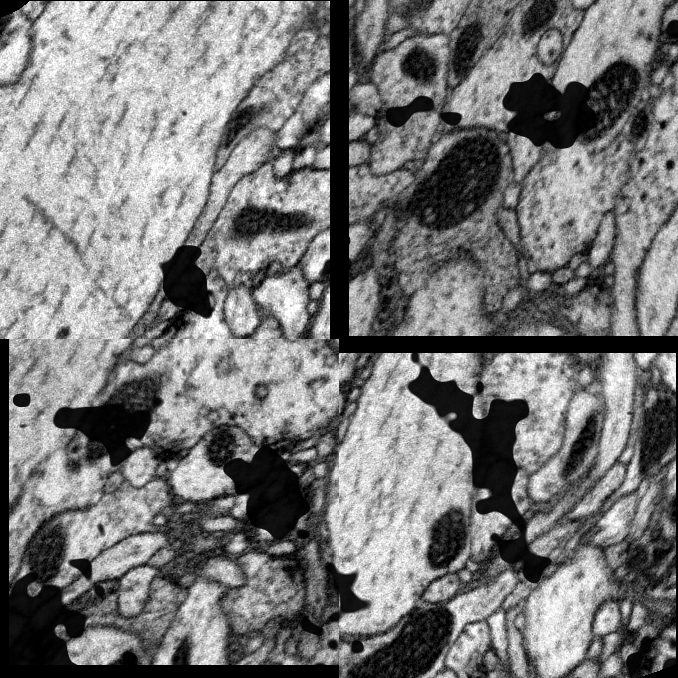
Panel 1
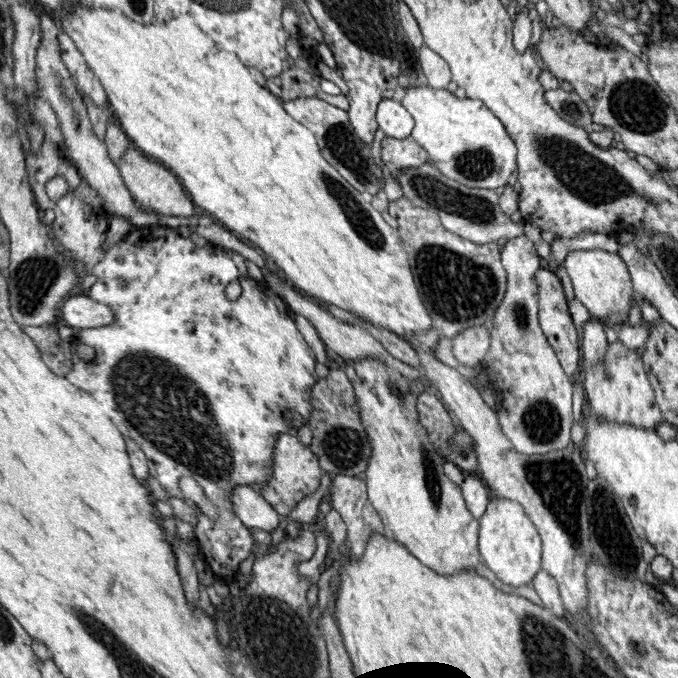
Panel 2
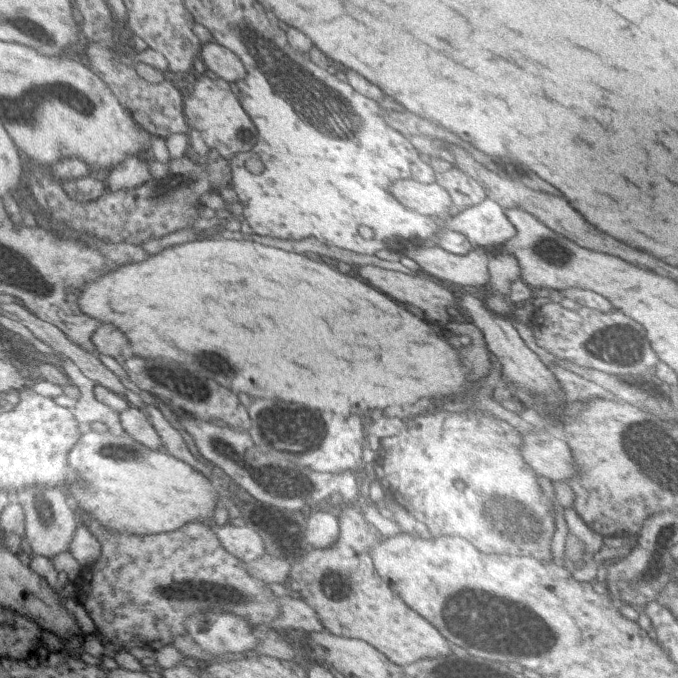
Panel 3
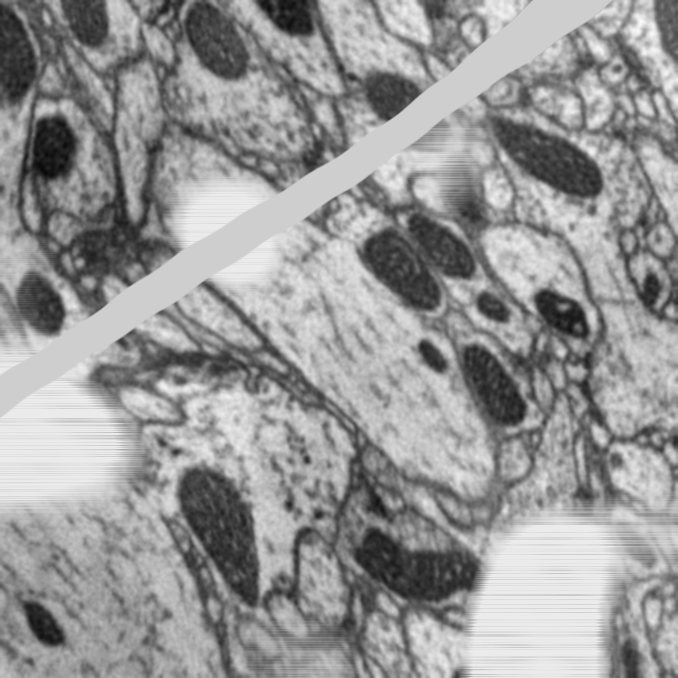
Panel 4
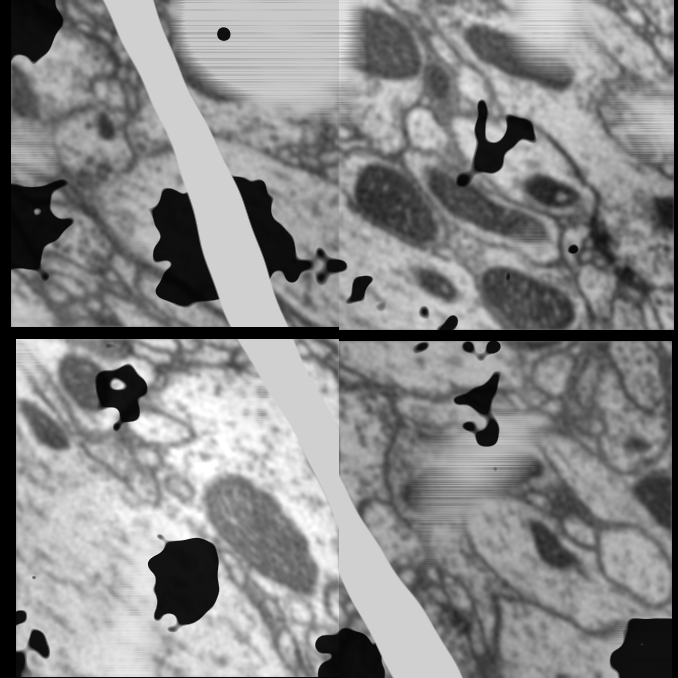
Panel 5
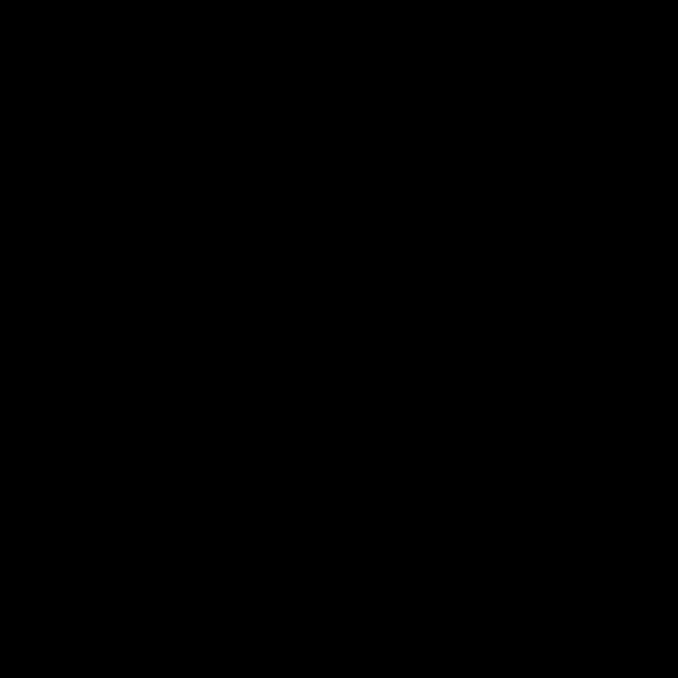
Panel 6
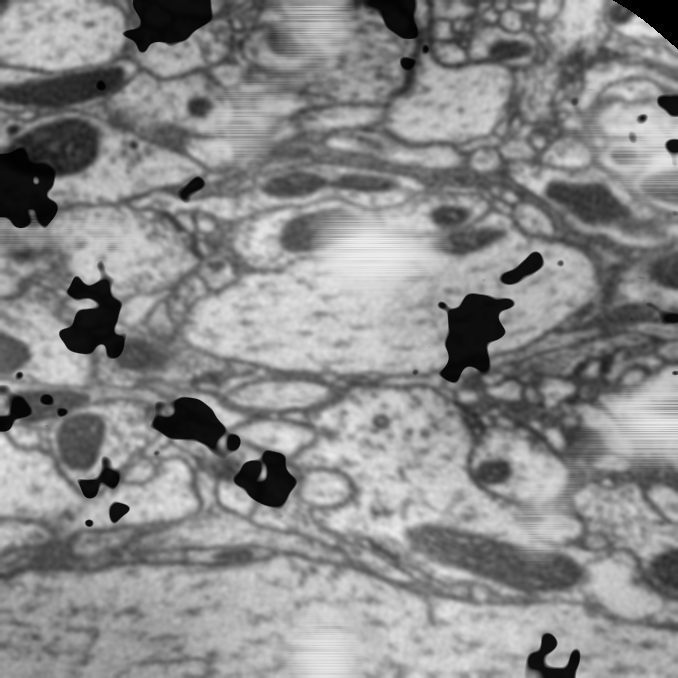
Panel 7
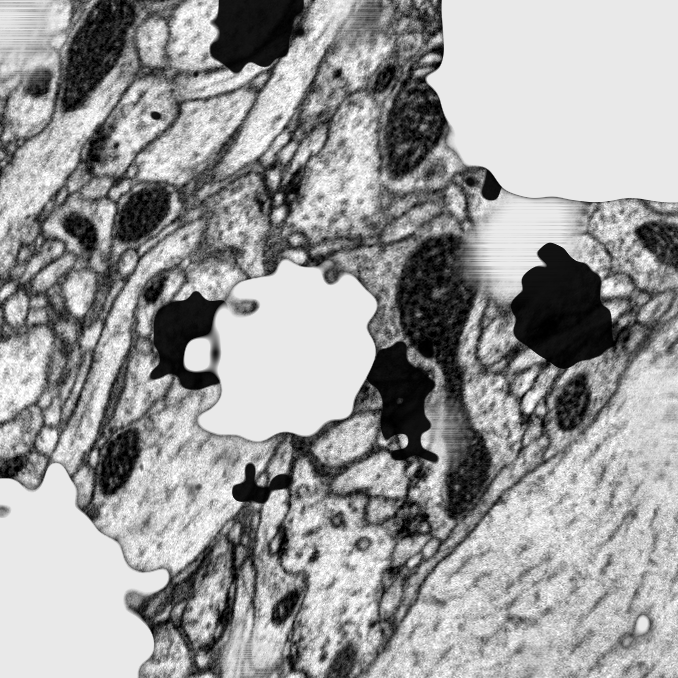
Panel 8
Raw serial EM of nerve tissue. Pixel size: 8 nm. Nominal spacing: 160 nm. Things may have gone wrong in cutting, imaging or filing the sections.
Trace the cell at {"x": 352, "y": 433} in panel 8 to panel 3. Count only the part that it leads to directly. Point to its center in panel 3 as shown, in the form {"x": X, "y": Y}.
{"x": 418, "y": 291}

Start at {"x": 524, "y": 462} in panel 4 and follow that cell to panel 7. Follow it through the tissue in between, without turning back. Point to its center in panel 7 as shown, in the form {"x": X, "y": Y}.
{"x": 529, "y": 215}

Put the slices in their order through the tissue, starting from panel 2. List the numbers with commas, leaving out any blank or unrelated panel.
2, 5, 4, 3, 7, 1, 8

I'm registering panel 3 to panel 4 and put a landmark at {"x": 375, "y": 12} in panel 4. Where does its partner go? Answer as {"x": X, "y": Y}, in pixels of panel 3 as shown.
{"x": 417, "y": 662}

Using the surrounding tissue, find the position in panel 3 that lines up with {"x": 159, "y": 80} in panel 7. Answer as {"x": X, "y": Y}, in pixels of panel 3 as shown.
{"x": 348, "y": 637}

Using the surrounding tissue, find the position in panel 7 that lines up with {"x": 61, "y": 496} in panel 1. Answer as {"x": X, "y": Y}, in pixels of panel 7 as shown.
{"x": 653, "y": 577}

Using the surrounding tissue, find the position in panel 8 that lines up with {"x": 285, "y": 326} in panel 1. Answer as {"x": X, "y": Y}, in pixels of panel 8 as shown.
{"x": 384, "y": 464}

